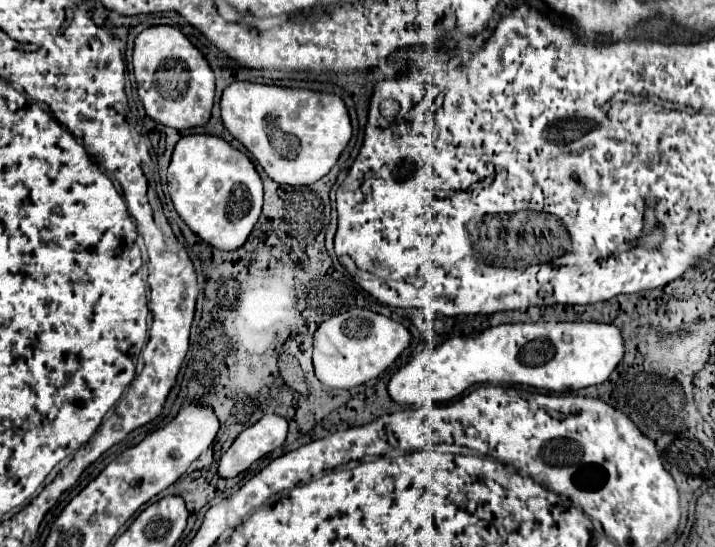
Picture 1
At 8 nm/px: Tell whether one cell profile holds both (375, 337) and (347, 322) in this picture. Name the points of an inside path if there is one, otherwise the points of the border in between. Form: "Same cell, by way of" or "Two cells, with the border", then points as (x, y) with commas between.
Same cell, by way of (361, 331)

